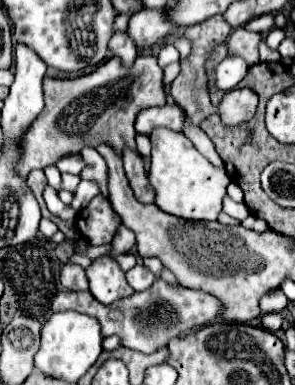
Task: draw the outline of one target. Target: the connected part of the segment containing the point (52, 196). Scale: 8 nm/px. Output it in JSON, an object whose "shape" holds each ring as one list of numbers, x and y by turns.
{"shape":[[46,186,46,190,44,190,44,200,46,200,48,210,50,210,54,216,58,216,58,218,62,218,62,220,76,219,77,213,58,198,58,192,56,192,52,186]]}

